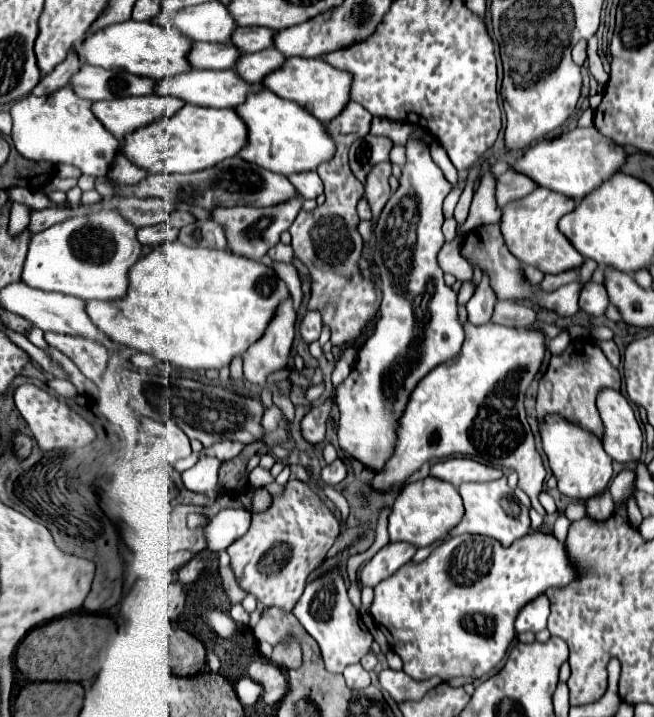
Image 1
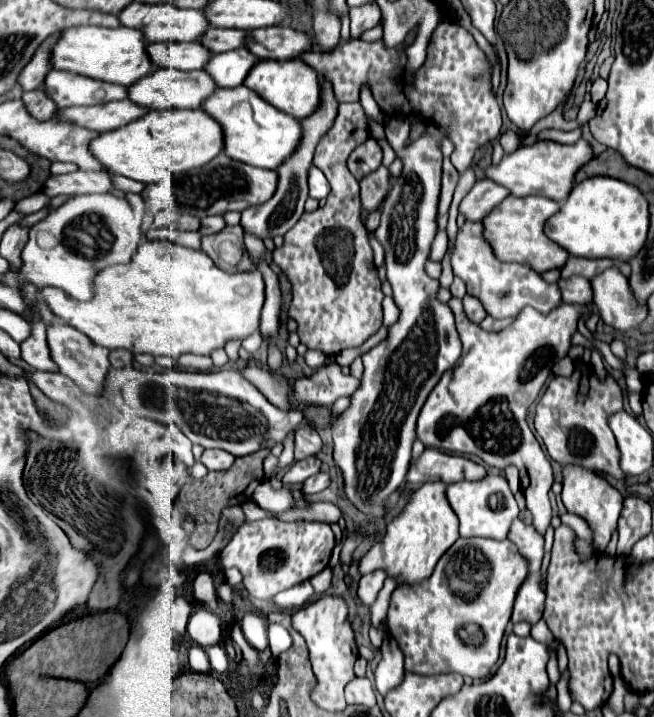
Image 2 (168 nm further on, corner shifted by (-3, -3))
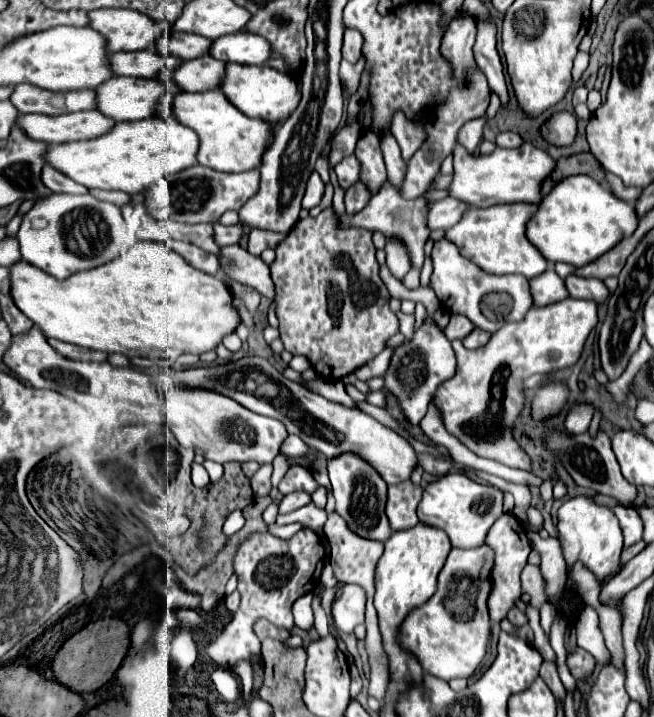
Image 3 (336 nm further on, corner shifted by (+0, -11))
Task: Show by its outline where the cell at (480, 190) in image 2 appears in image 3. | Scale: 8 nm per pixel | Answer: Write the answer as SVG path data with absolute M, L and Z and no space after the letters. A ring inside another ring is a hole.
M445 198L445 200L431 202L427 226L431 230L449 230L461 220L461 216L469 208L471 206L467 206L463 200L455 200L455 198Z

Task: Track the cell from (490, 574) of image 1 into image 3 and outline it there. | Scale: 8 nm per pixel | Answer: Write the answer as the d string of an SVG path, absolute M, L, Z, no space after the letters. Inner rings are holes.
M479 546L479 548L469 548L469 550L451 548L445 566L439 572L437 592L425 604L413 608L409 616L401 622L399 632L397 632L399 646L411 656L415 656L427 674L437 676L447 682L451 678L469 678L479 668L481 660L485 658L487 642L491 638L491 618L489 618L487 600L493 590L493 582L489 580L489 574L483 572L487 564L493 564L493 550L489 546Z

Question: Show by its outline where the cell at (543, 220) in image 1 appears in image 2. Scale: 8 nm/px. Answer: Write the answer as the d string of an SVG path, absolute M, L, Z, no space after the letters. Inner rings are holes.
M508 196L506 200L502 200L502 204L498 204L482 220L484 236L486 236L486 242L490 244L494 256L498 256L498 260L502 260L502 262L526 264L540 274L546 270L564 266L564 262L568 260L568 254L564 252L564 248L558 248L558 244L554 244L550 238L546 238L542 232L546 218L550 218L554 212L558 212L558 204L544 196L526 196L526 198Z

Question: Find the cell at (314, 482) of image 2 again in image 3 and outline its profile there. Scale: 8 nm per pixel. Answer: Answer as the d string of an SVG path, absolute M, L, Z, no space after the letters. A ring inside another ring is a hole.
M293 492L293 494L287 494L281 502L279 502L279 512L291 512L291 510L297 510L305 504L311 502L311 494L307 492Z

